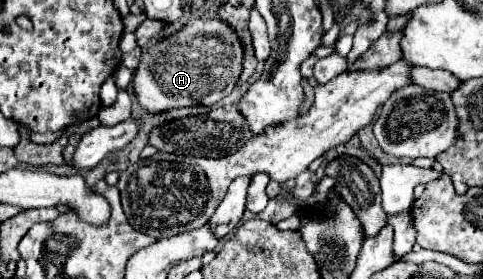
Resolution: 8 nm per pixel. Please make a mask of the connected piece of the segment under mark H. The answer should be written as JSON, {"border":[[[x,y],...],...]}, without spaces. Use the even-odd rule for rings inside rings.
{"border":[[[189,19],[181,31],[163,37],[143,53],[133,79],[139,105],[151,115],[177,107],[213,107],[229,95],[243,69],[243,43],[235,29],[219,19]]]}

